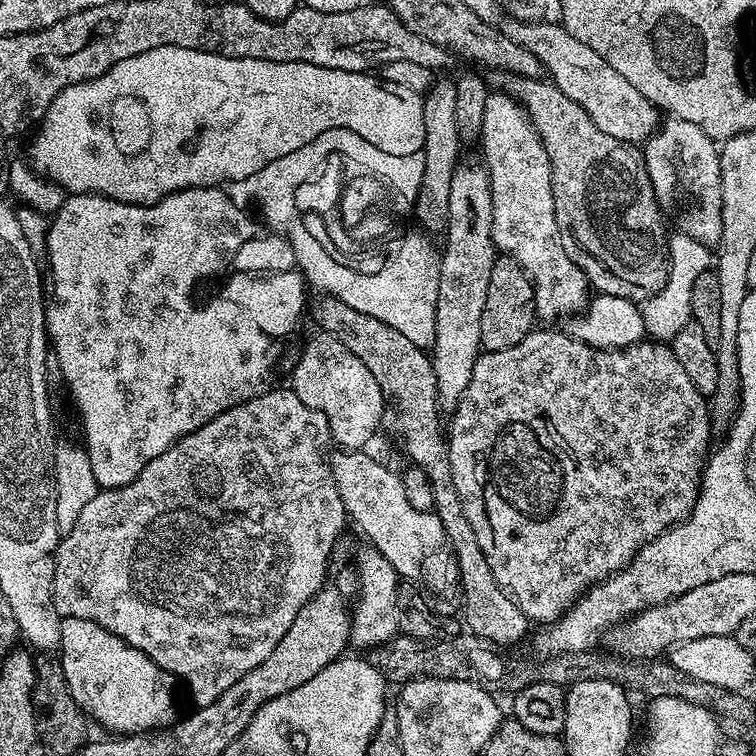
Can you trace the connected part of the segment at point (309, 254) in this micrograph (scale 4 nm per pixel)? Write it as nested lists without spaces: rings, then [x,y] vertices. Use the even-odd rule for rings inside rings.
[[[331,128],[318,134],[318,138],[314,138],[314,142],[302,146],[302,150],[294,150],[294,154],[286,154],[286,158],[278,158],[274,162],[270,162],[262,170],[258,170],[258,174],[254,174],[250,178],[235,181],[231,185],[230,195],[241,206],[257,204],[261,214],[268,219],[268,228],[287,237],[293,246],[299,267],[302,269],[307,283],[313,289],[314,287],[321,288],[319,290],[321,293],[337,296],[339,300],[346,302],[346,306],[354,306],[354,310],[368,314],[370,318],[378,318],[382,322],[386,322],[386,326],[394,326],[394,330],[398,330],[398,334],[406,334],[406,338],[410,338],[410,342],[414,342],[414,346],[428,350],[431,349],[436,338],[436,301],[432,298],[416,300],[416,292],[424,292],[427,288],[429,291],[430,288],[429,281],[427,284],[423,276],[423,272],[428,268],[428,259],[432,256],[430,249],[412,248],[408,238],[398,238],[398,250],[400,250],[398,260],[390,260],[390,266],[386,266],[386,270],[382,270],[382,274],[378,278],[376,276],[364,278],[364,276],[354,276],[352,272],[340,272],[338,268],[341,268],[346,260],[338,260],[338,258],[346,258],[346,256],[330,256],[334,250],[334,242],[340,239],[336,229],[334,229],[334,222],[342,222],[338,208],[336,208],[336,202],[338,202],[342,190],[348,186],[348,182],[356,180],[356,178],[368,178],[369,182],[376,180],[392,182],[392,186],[398,190],[400,210],[408,210],[415,205],[416,197],[420,194],[423,174],[424,158],[420,152],[415,152],[409,156],[382,154],[382,150],[378,150],[378,146],[370,146],[370,142],[366,142],[366,138],[358,138],[358,134],[345,128]],[[302,212],[308,212],[310,218],[320,220],[320,226],[318,226],[320,240],[316,244],[302,230],[302,228],[306,228],[300,220]]]

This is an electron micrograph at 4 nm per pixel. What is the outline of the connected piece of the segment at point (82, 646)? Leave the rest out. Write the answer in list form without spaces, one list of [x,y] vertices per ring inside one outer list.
[[[63,617],[60,621],[58,659],[74,702],[78,702],[85,716],[109,728],[112,731],[109,733],[142,734],[171,725],[177,719],[177,685],[172,673],[142,654],[142,650],[98,626],[98,622]]]

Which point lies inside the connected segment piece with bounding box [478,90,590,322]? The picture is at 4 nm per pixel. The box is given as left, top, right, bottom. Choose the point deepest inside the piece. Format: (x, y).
(525, 228)

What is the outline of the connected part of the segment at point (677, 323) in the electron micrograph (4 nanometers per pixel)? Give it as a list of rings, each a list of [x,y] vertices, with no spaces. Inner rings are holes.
[[[673,233],[668,243],[668,276],[666,285],[656,295],[643,301],[641,312],[645,333],[660,342],[671,341],[684,328],[689,327],[692,319],[690,310],[690,291],[700,274],[709,271],[712,266],[711,249],[700,242],[695,242],[684,233]]]

